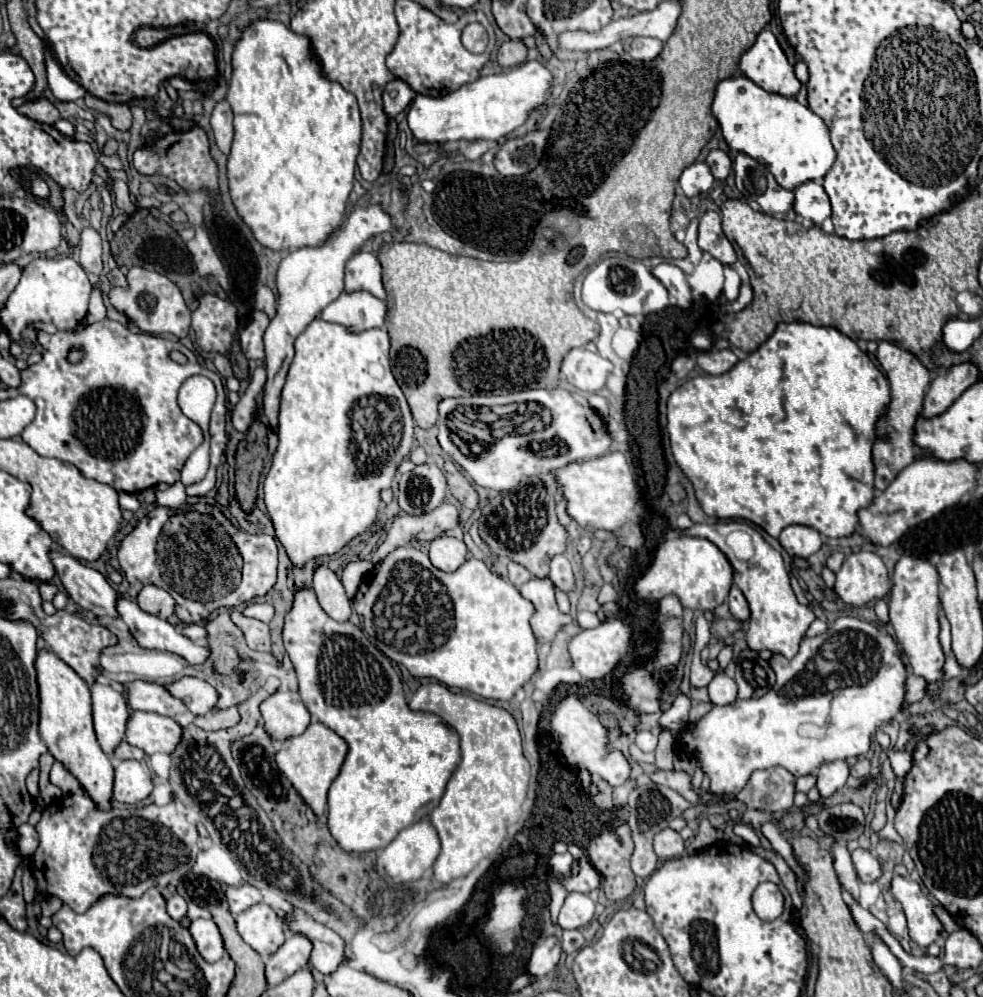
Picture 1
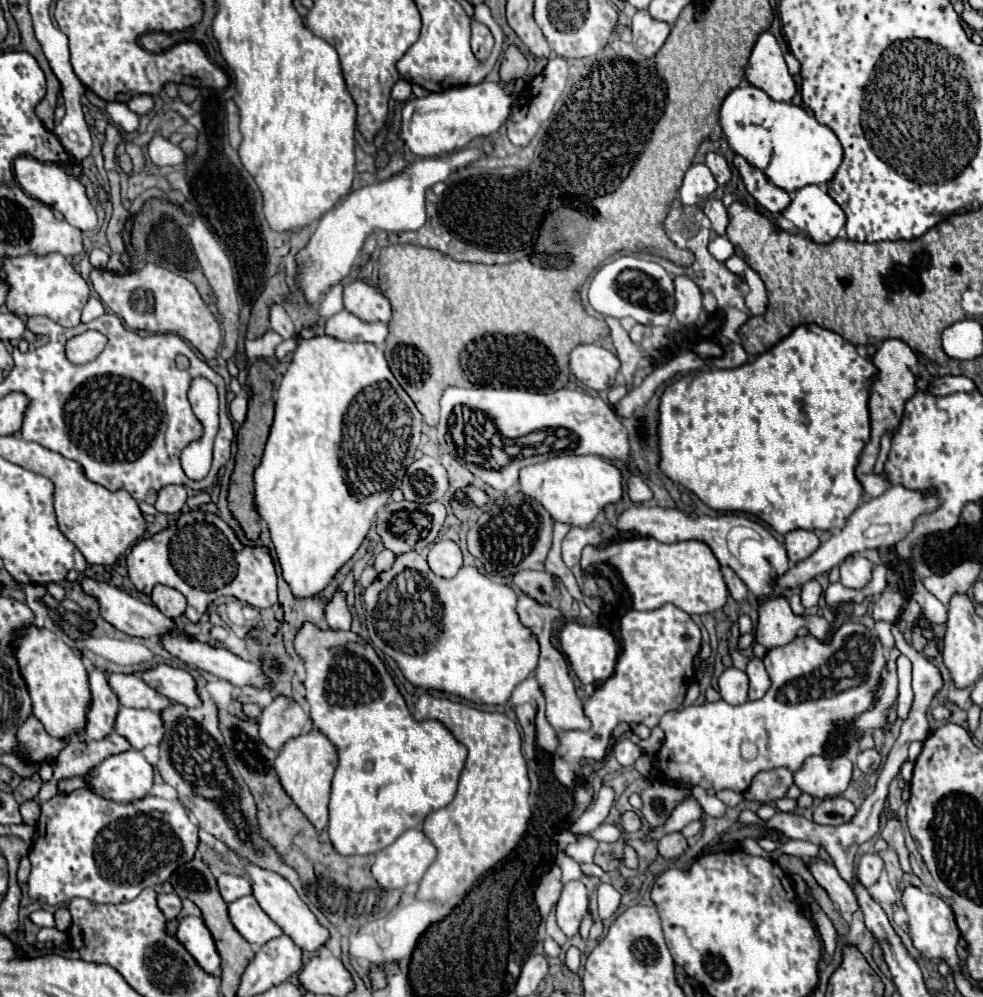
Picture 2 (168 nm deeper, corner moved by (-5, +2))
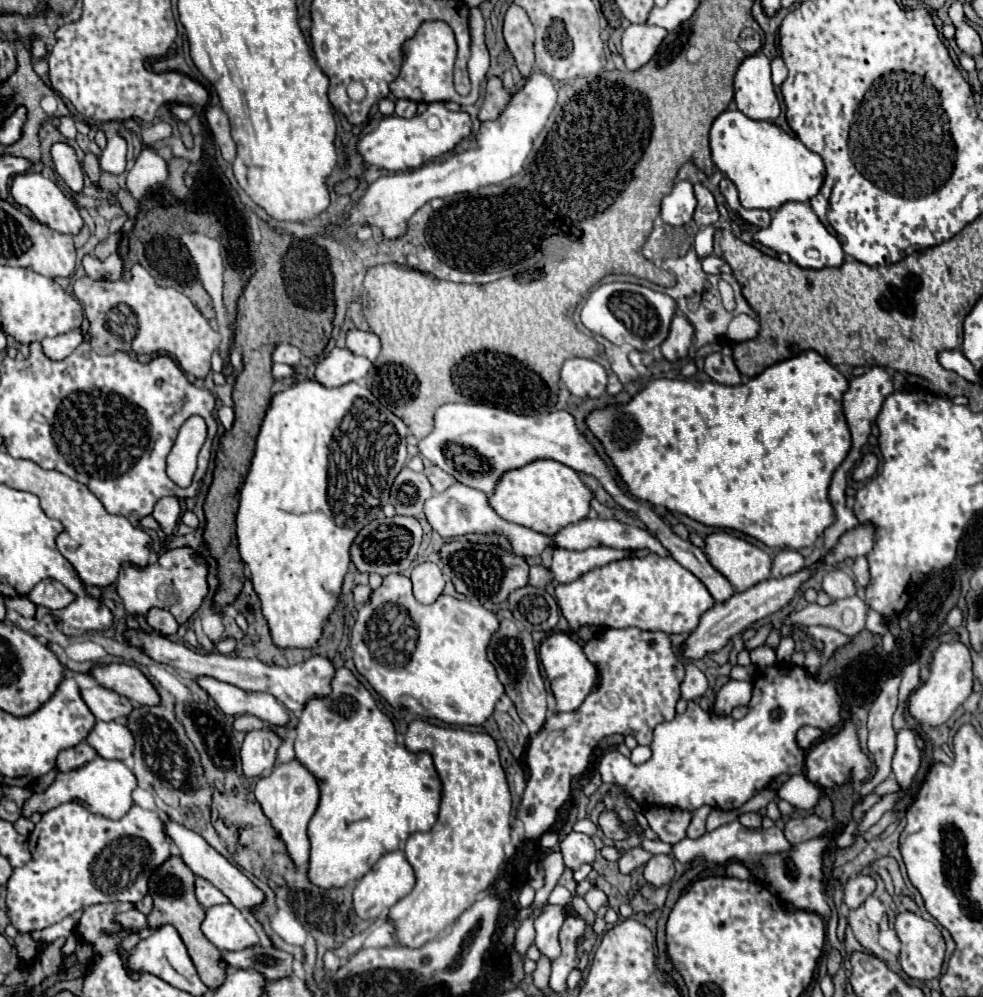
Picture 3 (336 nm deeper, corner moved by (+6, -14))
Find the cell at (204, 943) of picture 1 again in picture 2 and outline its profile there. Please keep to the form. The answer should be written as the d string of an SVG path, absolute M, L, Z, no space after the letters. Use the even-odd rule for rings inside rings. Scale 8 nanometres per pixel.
M185 916L177 926L175 938L179 940L179 944L183 944L183 948L187 948L187 952L191 952L195 962L207 974L219 972L221 960L215 950L213 936L209 934L207 926L203 924L203 920L199 916Z

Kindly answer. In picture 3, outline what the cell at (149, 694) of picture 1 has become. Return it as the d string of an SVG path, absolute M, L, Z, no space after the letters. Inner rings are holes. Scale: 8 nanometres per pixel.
M94 686L90 690L82 690L82 698L96 716L96 720L126 720L134 710L132 702L126 696L120 696L104 686Z

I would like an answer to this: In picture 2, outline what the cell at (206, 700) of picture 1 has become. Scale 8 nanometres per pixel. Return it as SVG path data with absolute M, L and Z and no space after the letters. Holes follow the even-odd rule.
M159 664L157 668L149 668L141 674L143 682L167 696L171 702L179 702L185 706L199 706L201 700L195 694L195 680L187 670L173 668L167 664Z

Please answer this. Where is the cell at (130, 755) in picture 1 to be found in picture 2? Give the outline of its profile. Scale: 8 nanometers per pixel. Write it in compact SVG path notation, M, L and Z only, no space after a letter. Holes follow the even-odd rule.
M111 732L111 736L103 740L79 740L71 738L53 762L53 780L43 784L39 790L39 798L45 802L51 796L55 796L55 786L63 778L71 776L83 776L87 774L93 766L103 762L107 756L121 754L125 750L131 750L131 744L119 736L117 732Z

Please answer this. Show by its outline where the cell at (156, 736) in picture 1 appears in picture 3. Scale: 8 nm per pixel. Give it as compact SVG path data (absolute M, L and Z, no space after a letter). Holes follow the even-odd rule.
M122 718L110 721L98 720L86 742L106 760L124 760L134 752L134 736Z

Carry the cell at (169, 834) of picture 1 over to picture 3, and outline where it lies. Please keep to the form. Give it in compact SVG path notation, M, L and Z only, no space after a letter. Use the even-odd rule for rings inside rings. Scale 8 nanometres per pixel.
M68 802L48 810L36 824L30 834L30 854L32 860L26 866L14 868L14 874L8 880L8 916L20 932L46 928L92 904L116 900L132 904L140 902L148 894L148 880L152 872L156 872L172 856L172 842L164 830L162 818L152 810L132 806L124 818L108 820L88 812L78 802Z

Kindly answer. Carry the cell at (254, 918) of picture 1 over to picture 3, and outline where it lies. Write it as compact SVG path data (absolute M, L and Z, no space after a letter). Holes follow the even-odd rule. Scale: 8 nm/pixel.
M232 904L208 908L206 918L202 922L202 932L222 952L244 950L260 942L248 918Z

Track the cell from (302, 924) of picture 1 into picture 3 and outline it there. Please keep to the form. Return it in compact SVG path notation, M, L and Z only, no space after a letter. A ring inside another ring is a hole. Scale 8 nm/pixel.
M172 820L166 822L166 832L168 832L168 836L172 838L172 842L176 844L176 848L178 848L178 852L180 852L180 858L184 860L184 864L186 864L196 876L200 876L200 878L204 878L204 880L208 880L208 882L212 882L220 892L224 892L224 894L230 898L230 902L232 902L238 910L244 910L244 912L248 912L248 914L254 914L256 908L266 902L266 894L264 894L258 886L254 886L254 884L242 874L242 870L240 870L238 866L234 866L234 864L228 862L220 852L216 852L200 834L196 834L196 832L192 832L192 830L188 830L188 828L184 828L182 824L176 824L176 822L172 822Z

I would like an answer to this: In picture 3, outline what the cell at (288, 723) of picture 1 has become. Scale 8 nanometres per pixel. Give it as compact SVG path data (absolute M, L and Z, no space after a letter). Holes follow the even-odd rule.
M252 730L242 742L242 768L246 776L266 776L276 764L282 738L274 730Z

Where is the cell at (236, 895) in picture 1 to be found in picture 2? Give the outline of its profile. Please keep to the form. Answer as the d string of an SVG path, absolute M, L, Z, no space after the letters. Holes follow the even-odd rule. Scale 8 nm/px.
M221 874L217 878L217 886L219 886L219 892L223 896L225 902L233 902L241 896L247 896L251 894L251 882L243 876L233 876L233 874Z

